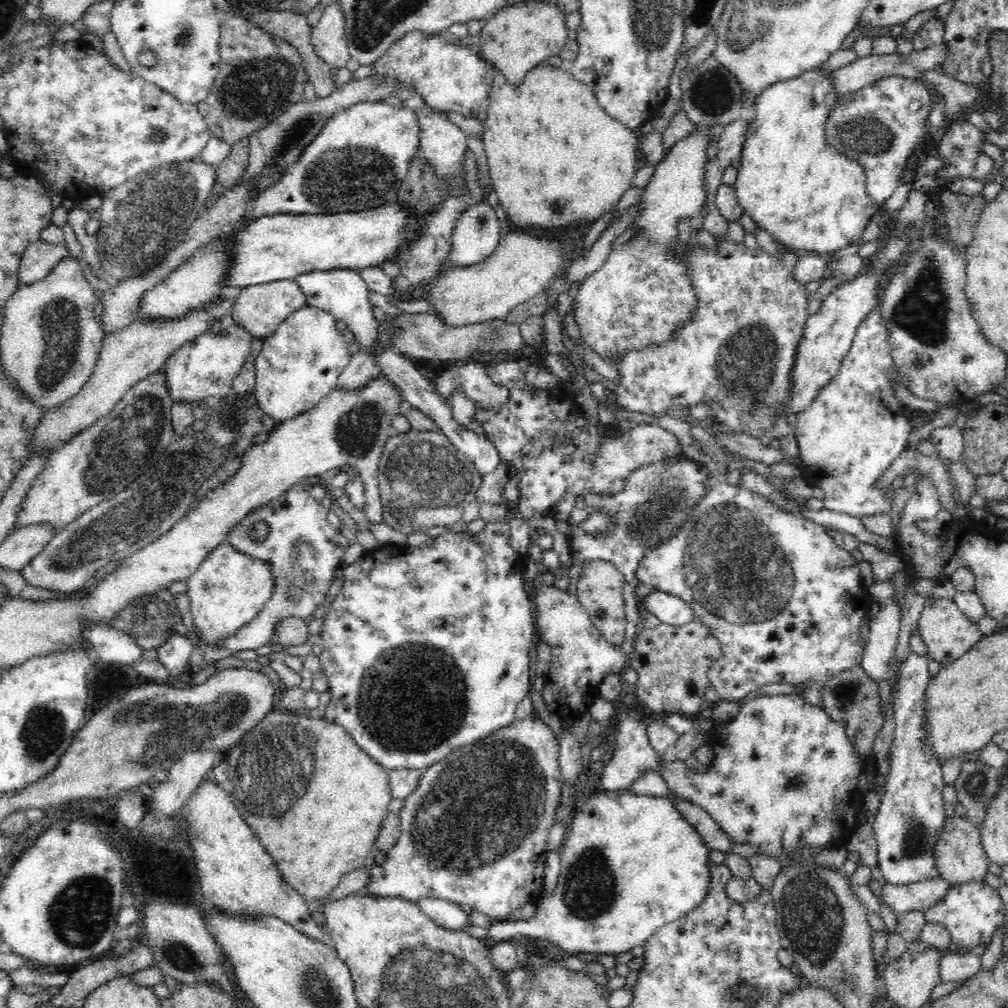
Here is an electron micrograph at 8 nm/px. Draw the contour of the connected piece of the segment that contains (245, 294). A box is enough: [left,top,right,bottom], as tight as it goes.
[231,279,306,339]

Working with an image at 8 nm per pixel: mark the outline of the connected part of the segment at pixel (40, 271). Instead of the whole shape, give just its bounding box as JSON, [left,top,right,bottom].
[18,239,70,285]

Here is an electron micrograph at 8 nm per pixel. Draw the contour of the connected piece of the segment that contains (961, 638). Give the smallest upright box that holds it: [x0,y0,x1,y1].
[918,597,983,665]

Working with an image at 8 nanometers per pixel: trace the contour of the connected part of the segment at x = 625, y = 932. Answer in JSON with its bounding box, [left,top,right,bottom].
[487,791,710,959]

